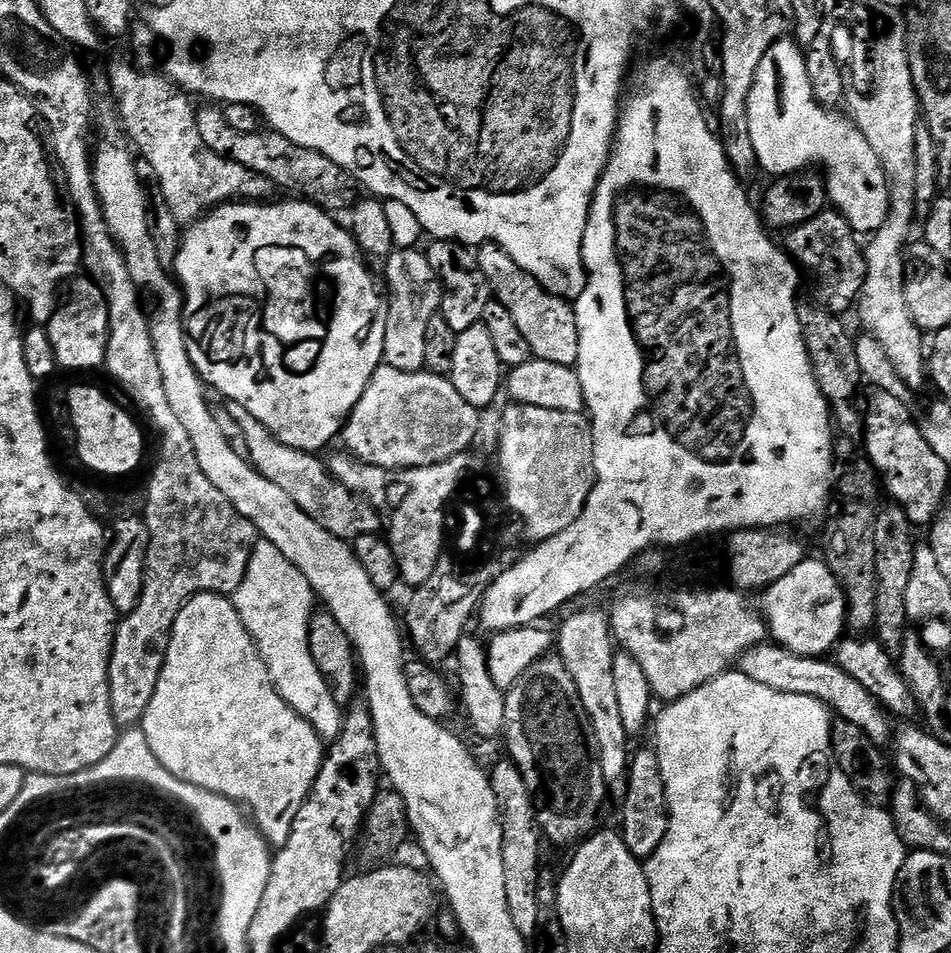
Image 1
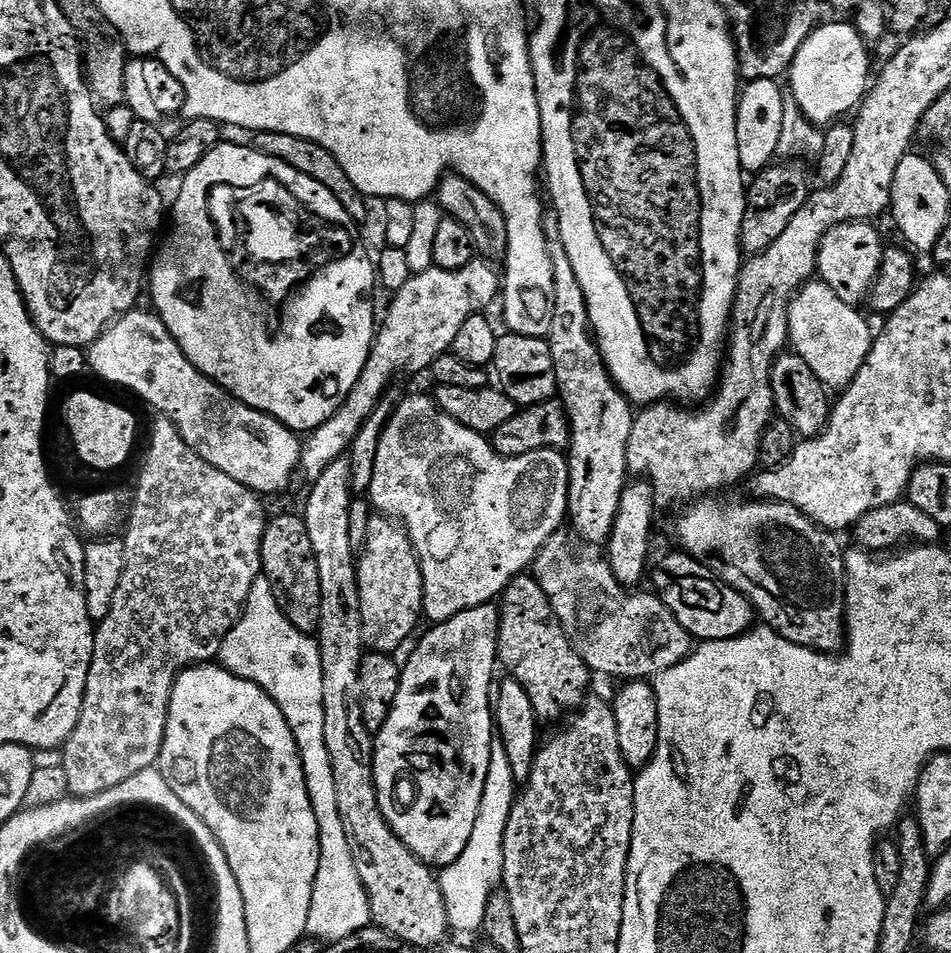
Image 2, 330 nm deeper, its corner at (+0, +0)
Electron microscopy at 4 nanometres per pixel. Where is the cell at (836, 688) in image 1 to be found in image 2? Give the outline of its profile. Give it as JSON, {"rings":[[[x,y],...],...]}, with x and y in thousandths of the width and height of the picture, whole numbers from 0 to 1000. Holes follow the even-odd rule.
{"rings":[[[581,565],[576,568],[575,573],[569,575],[568,582],[563,584],[562,588],[562,600],[567,608],[568,617],[574,623],[574,627],[587,648],[587,653],[595,661],[595,665],[599,669],[604,682],[610,687],[612,695],[616,695],[616,699],[619,703],[627,707],[632,705],[635,709],[653,709],[651,712],[656,716],[689,711],[693,709],[695,705],[705,703],[705,699],[713,699],[713,695],[720,693],[723,687],[730,683],[730,669],[719,660],[717,653],[713,653],[713,648],[709,648],[709,644],[699,636],[697,629],[695,629],[693,624],[685,625],[681,621],[673,621],[674,619],[666,619],[664,616],[653,614],[650,607],[646,604],[646,598],[644,598],[639,592],[636,580],[632,578],[630,574],[611,573],[606,569],[603,569],[604,571],[596,571],[595,568],[589,566],[590,565]]]}

